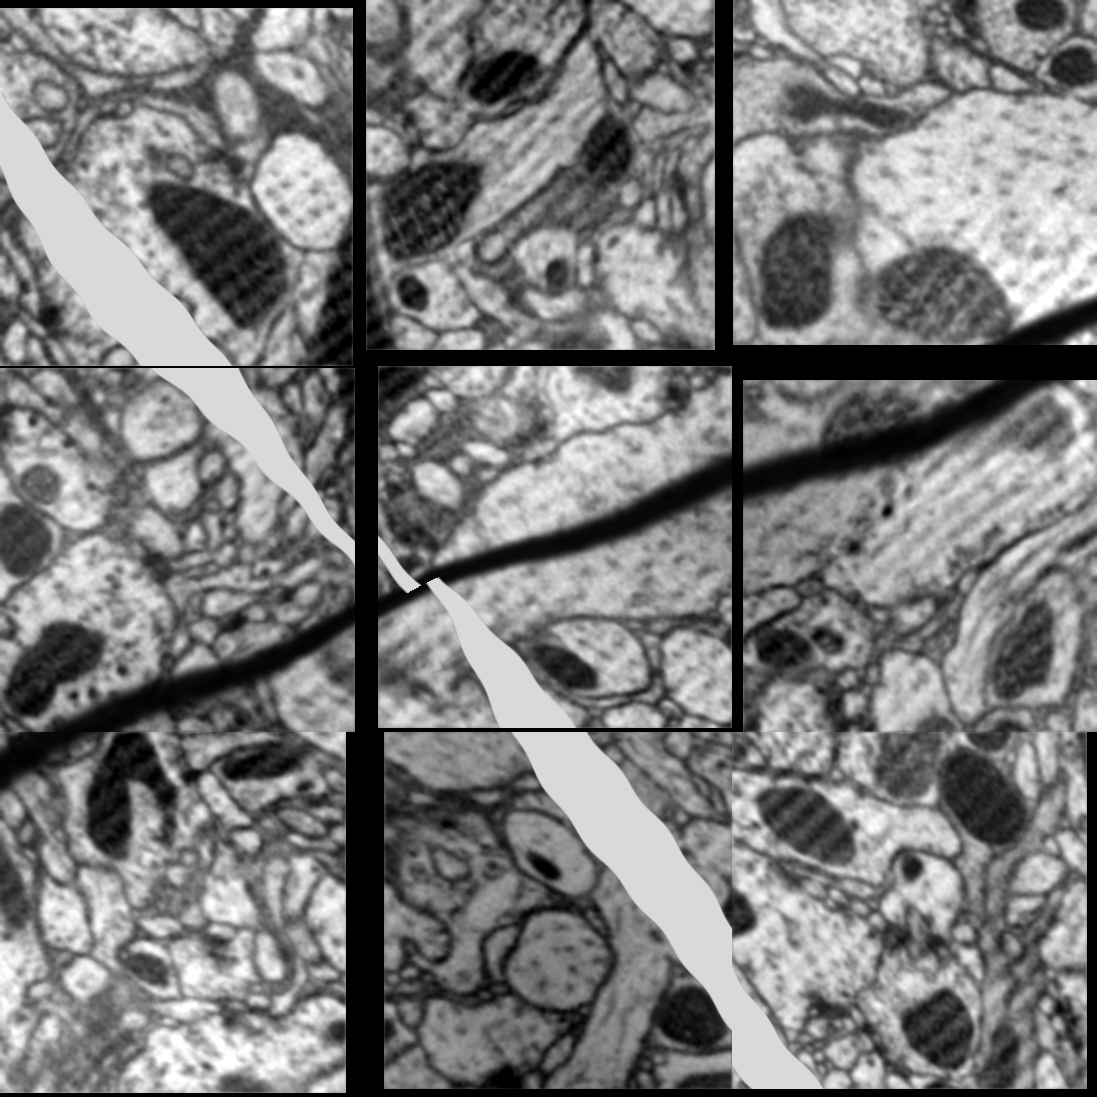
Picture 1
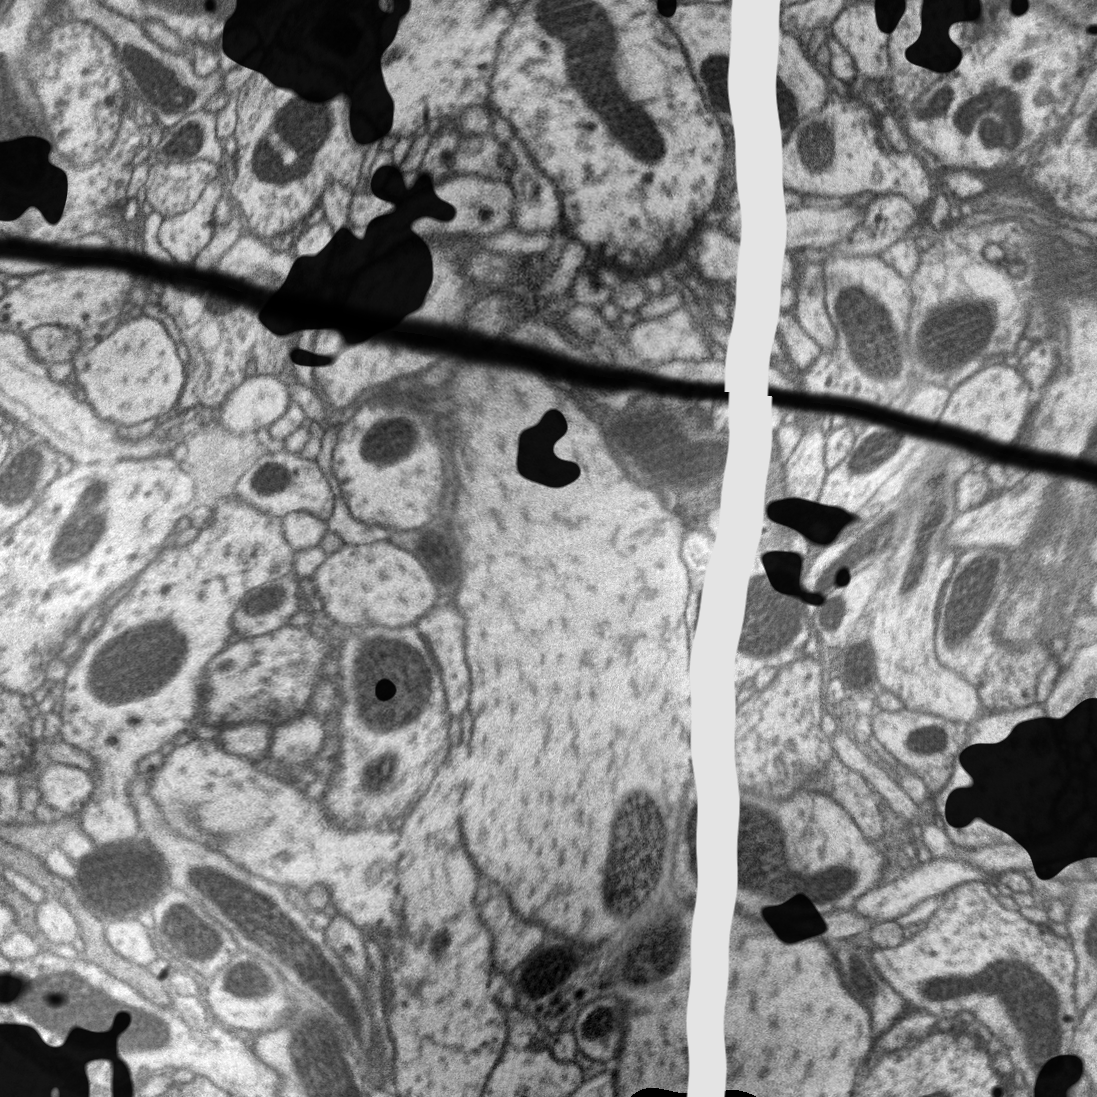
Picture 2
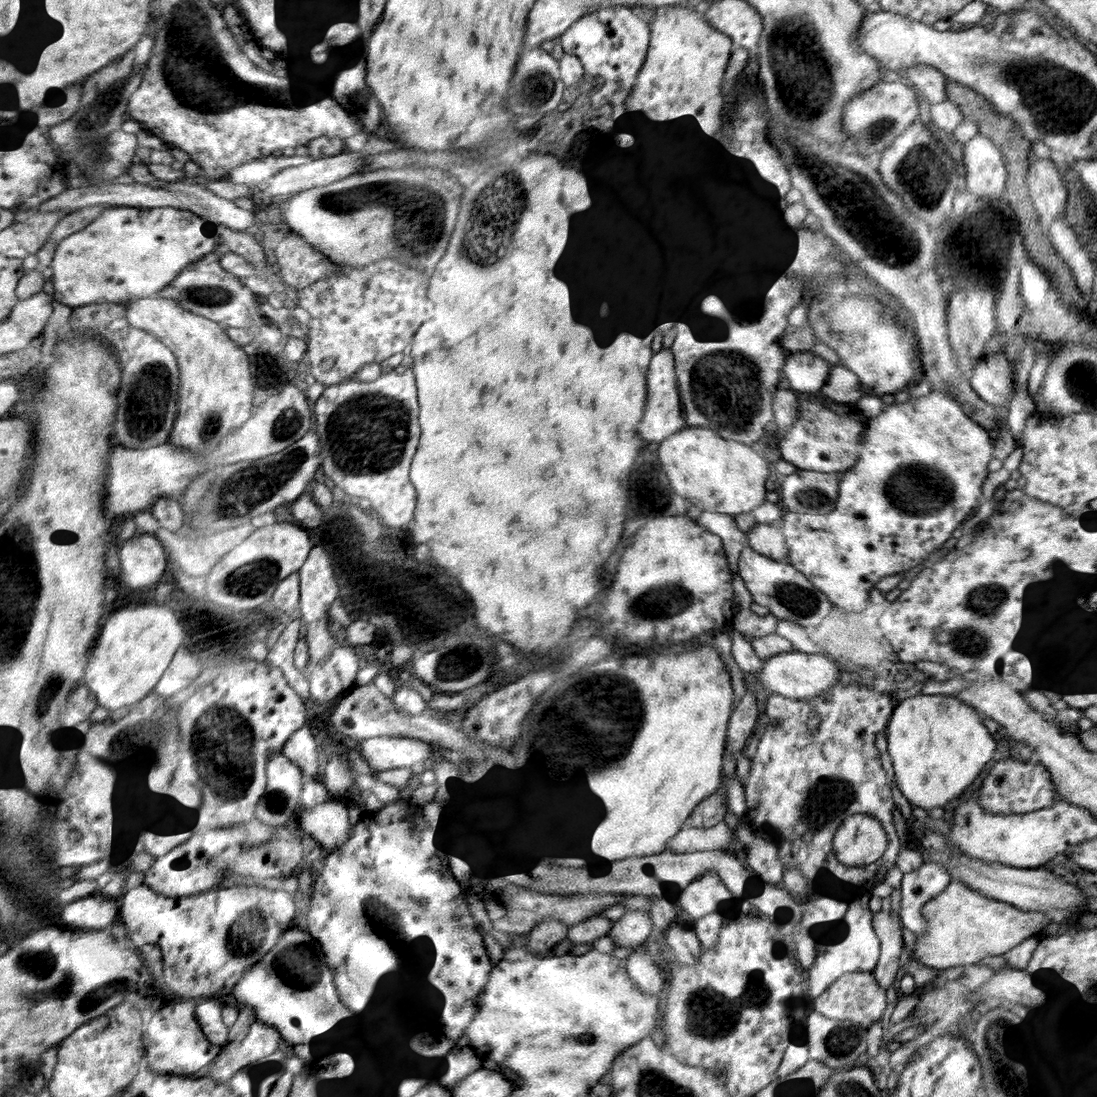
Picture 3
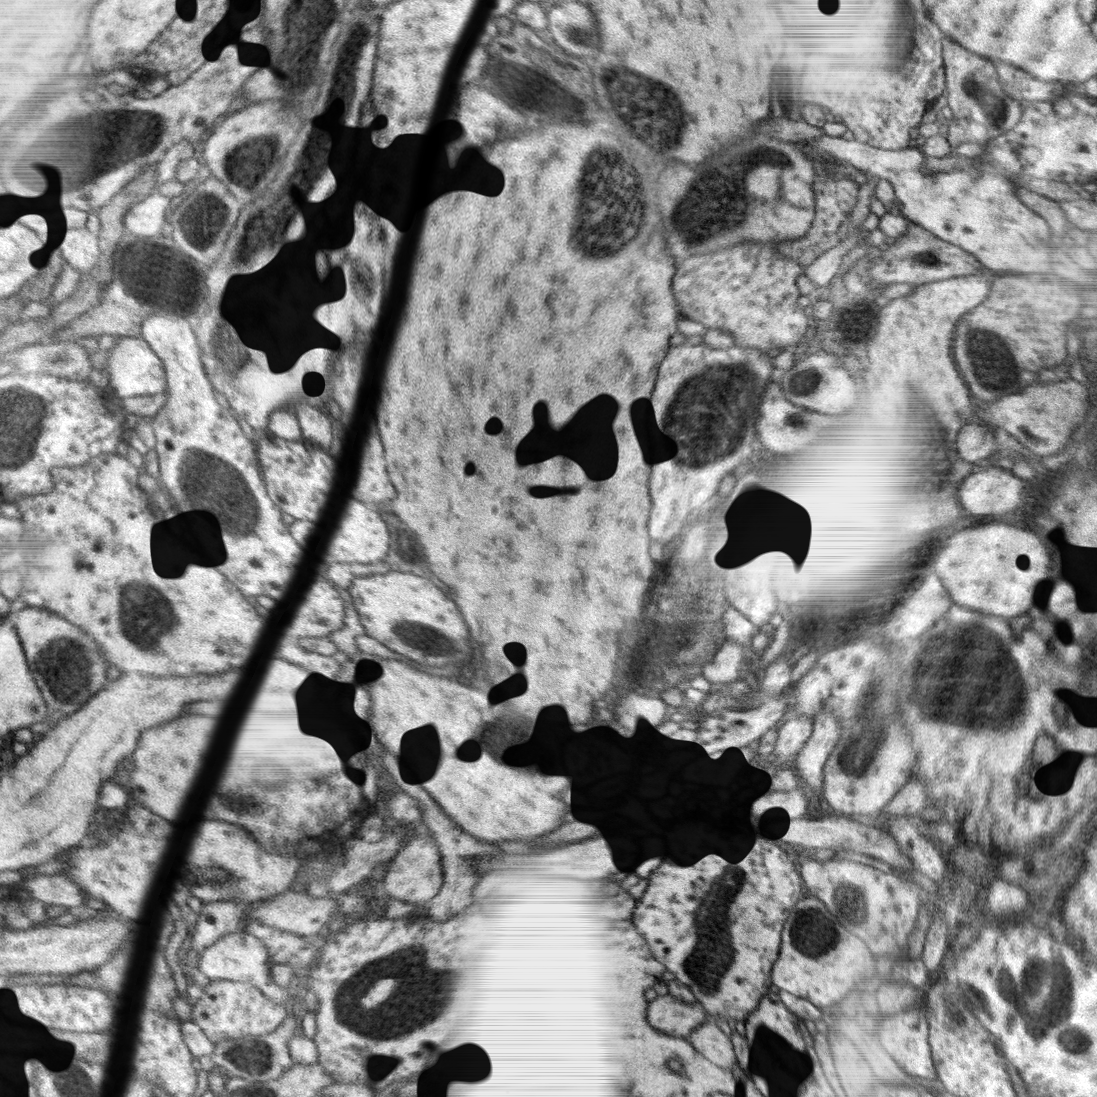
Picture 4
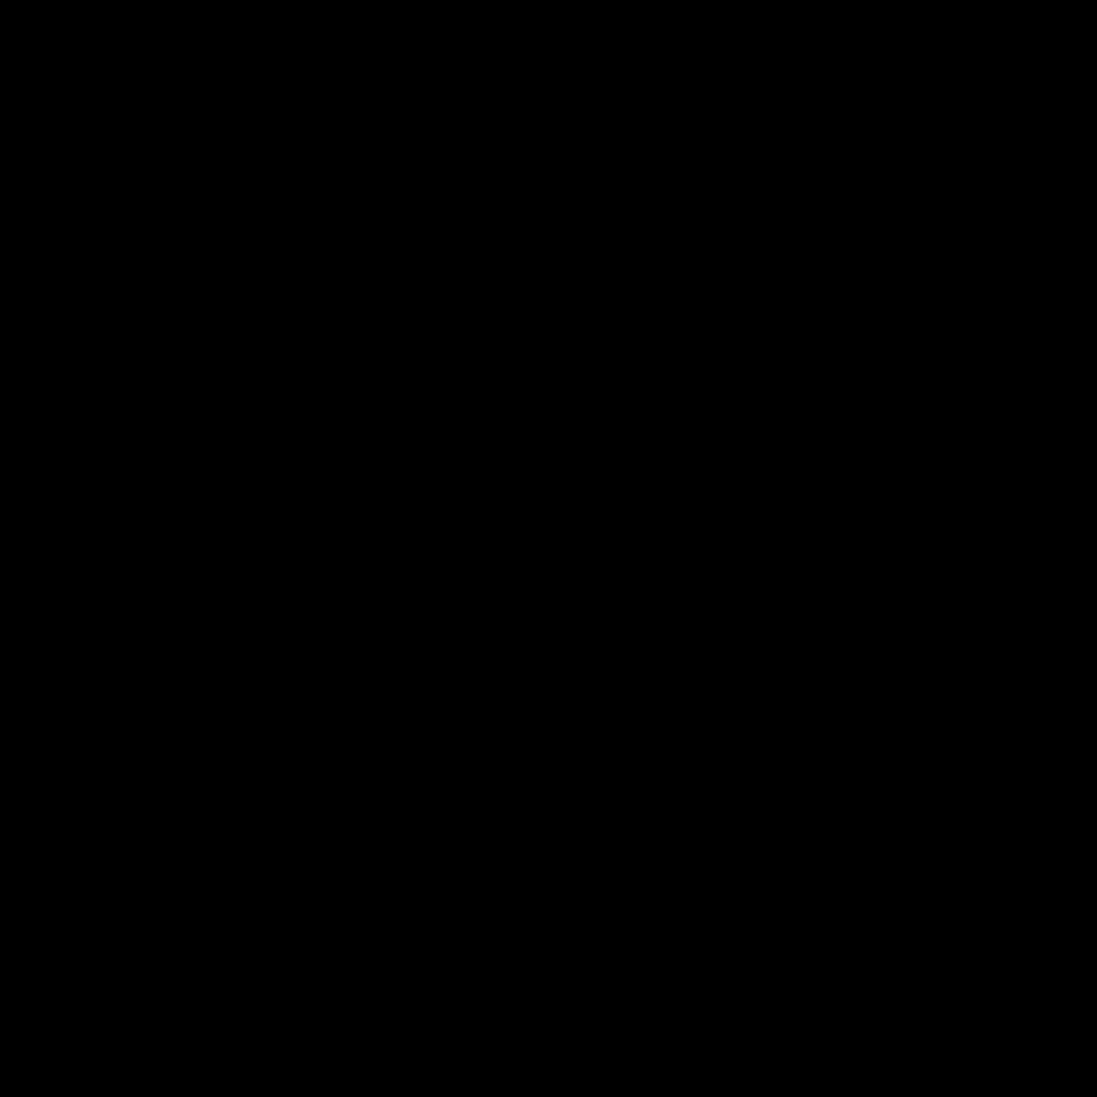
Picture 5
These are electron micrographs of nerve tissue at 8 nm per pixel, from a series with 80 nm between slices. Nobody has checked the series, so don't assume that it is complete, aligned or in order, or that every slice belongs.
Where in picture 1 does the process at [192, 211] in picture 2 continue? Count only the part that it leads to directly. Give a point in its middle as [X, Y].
[269, 961]

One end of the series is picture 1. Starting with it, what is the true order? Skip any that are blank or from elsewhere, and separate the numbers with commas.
1, 4, 2, 3

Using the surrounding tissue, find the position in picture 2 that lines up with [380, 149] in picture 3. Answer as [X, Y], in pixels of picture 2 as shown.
[825, 941]

